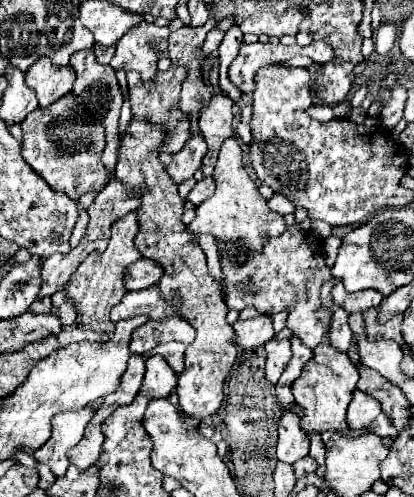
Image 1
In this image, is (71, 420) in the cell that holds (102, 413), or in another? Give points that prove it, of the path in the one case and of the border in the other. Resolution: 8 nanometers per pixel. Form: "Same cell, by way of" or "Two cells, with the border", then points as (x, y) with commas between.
Two cells, with the border (71, 464), (67, 456), (68, 451), (82, 440), (84, 431), (92, 420), (95, 410)

